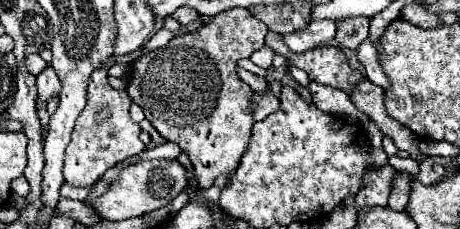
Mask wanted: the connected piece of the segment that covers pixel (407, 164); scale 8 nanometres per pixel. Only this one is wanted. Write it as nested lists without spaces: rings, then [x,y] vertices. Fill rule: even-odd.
[[[390,157],[390,165],[392,167],[400,167],[400,171],[404,171],[404,173],[410,173],[412,177],[416,177],[418,175],[418,161],[414,161],[414,159],[398,159],[398,157]]]

